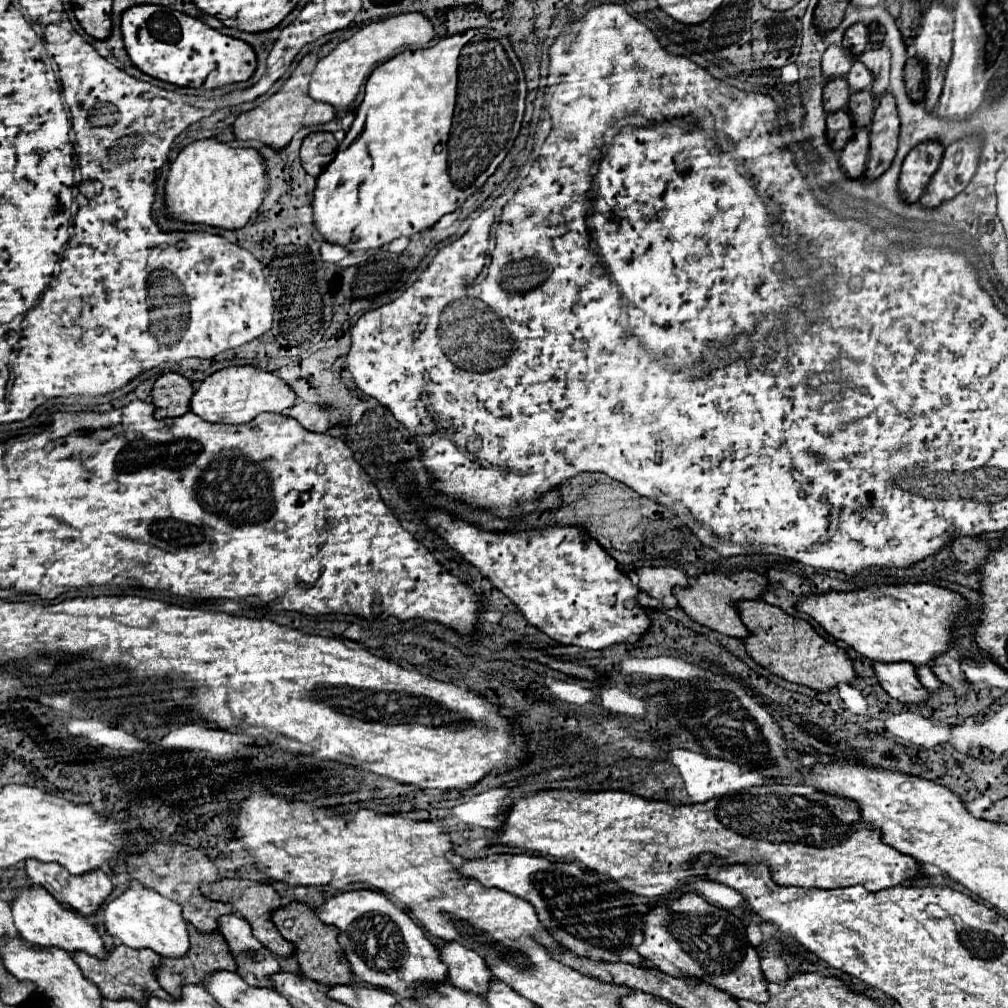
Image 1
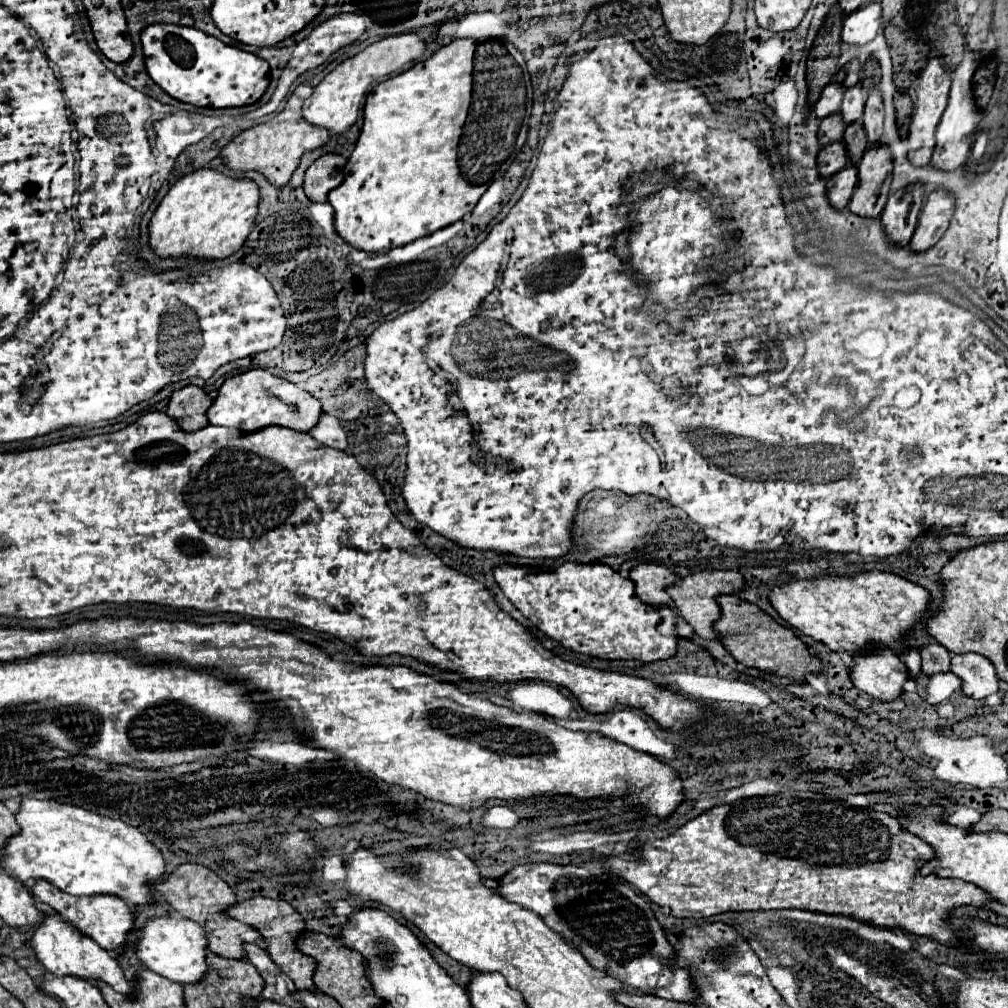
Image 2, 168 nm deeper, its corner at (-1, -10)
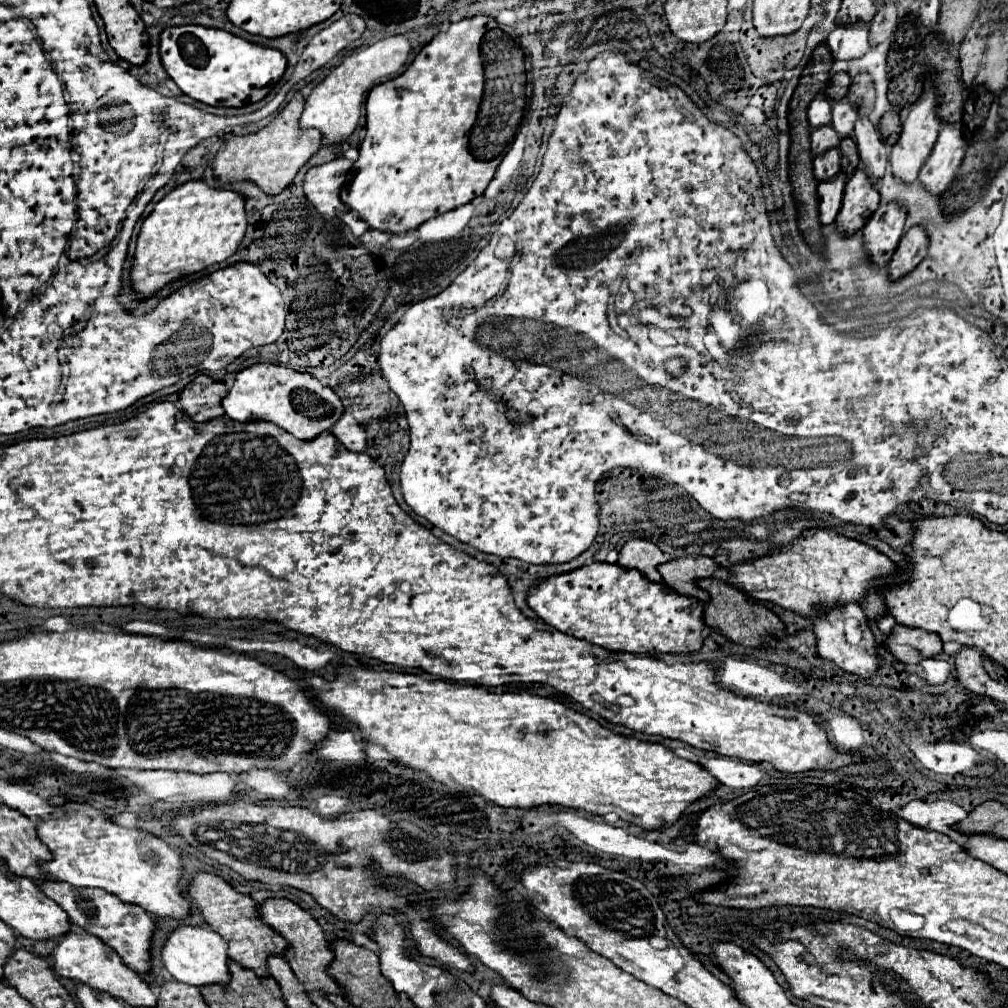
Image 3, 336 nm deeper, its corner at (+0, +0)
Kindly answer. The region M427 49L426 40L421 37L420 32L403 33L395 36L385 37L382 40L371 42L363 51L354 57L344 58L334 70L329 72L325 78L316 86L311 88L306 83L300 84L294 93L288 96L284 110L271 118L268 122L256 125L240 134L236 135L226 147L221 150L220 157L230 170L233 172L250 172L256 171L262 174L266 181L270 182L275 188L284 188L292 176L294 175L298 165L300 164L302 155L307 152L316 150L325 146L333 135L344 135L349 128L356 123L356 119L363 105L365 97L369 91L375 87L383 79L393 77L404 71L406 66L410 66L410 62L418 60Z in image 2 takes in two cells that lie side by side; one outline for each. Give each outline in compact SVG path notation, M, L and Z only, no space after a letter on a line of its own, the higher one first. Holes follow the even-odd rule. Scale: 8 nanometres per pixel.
M420 32L403 33L385 37L382 40L371 42L363 51L354 57L344 58L334 70L312 89L310 97L304 102L301 117L304 121L321 129L329 130L333 135L344 135L356 123L356 119L369 91L383 79L393 77L404 71L410 62L418 60L427 49L426 40Z
M306 83L300 84L294 93L288 96L284 110L268 122L256 125L236 135L226 147L221 150L220 157L233 172L256 171L262 174L266 181L275 188L284 188L294 175L300 164L302 155L325 146L332 133L304 121L301 110L304 102L310 97L312 88Z

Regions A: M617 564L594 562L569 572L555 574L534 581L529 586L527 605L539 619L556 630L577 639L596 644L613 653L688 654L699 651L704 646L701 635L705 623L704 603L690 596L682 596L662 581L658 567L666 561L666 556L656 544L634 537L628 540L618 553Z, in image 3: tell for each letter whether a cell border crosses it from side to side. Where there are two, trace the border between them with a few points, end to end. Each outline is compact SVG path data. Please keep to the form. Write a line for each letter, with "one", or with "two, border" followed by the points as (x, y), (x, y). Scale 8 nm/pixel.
A: two, border (617, 563), (619, 562), (627, 568), (637, 569), (652, 582), (662, 582)

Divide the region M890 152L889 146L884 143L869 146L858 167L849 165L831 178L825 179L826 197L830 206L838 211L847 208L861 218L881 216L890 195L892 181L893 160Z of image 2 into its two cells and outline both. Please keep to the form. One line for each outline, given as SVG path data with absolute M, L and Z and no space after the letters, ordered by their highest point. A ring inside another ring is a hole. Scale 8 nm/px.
M884 143L869 146L857 167L858 182L848 210L861 218L878 218L889 198L893 160Z
M849 165L826 181L826 197L830 206L841 211L848 207L858 182L857 167Z

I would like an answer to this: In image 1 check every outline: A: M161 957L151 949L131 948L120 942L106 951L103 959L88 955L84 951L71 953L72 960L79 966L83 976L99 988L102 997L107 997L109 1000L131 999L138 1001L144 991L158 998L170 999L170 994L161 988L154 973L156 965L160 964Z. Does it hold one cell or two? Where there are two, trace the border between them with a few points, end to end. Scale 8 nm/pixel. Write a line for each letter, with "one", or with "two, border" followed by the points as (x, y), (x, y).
A: one

